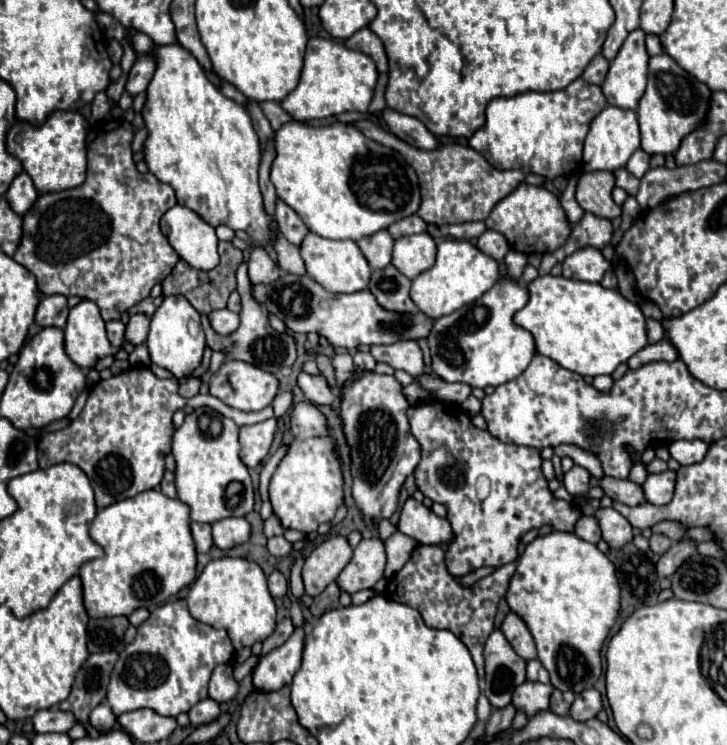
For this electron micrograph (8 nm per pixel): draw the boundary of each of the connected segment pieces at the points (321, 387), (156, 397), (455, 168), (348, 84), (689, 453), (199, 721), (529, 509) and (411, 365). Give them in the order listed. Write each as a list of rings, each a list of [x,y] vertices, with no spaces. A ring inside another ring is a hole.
[[[301,373],[299,375],[299,387],[307,395],[307,399],[311,399],[317,407],[325,407],[325,405],[333,403],[333,393],[331,393],[323,375],[313,377],[313,375]]]
[[[131,367],[119,375],[113,375],[105,381],[99,381],[81,411],[81,415],[65,429],[53,431],[41,437],[39,441],[39,467],[47,469],[55,463],[73,463],[79,465],[95,491],[97,509],[103,509],[111,503],[135,497],[143,491],[155,489],[165,473],[165,455],[171,453],[171,439],[175,433],[173,413],[179,407],[185,407],[185,399],[179,395],[179,383],[173,379],[159,379],[147,367]]]
[[[367,119],[353,121],[351,125],[355,125],[359,131],[363,131],[363,135],[367,135],[369,139],[375,139],[381,145],[399,151],[405,157],[405,161],[417,171],[417,177],[421,183],[421,197],[423,197],[417,215],[425,223],[431,223],[431,225],[485,221],[489,217],[491,209],[495,207],[495,203],[501,197],[507,197],[513,191],[513,187],[517,187],[525,179],[525,175],[519,169],[499,171],[499,169],[491,167],[483,159],[483,155],[479,155],[475,149],[465,147],[465,145],[443,145],[435,151],[423,151],[423,149],[417,149],[417,147],[397,139],[395,135],[377,127],[375,123],[371,123]]]
[[[313,37],[307,43],[301,81],[295,87],[295,91],[291,91],[281,101],[281,107],[297,121],[329,119],[347,111],[365,113],[373,99],[377,77],[379,73],[375,61],[369,55],[363,55],[361,51],[351,51],[343,43],[333,39]]]
[[[681,439],[681,441],[675,441],[675,443],[669,445],[669,453],[681,465],[693,465],[693,463],[699,463],[705,457],[707,447],[709,445],[703,443],[701,439],[693,439],[693,441]]]
[[[203,699],[199,703],[195,703],[195,707],[191,707],[189,711],[189,721],[193,725],[205,725],[211,723],[215,717],[219,717],[219,703],[215,703],[213,699]]]
[[[441,401],[421,403],[411,407],[407,411],[407,417],[411,423],[411,433],[421,443],[421,451],[423,451],[421,463],[415,469],[417,487],[425,497],[443,503],[447,507],[447,519],[455,533],[455,541],[449,545],[445,555],[445,563],[451,575],[463,577],[479,567],[501,567],[515,561],[519,541],[531,529],[539,529],[543,525],[551,525],[553,531],[571,533],[575,529],[575,519],[579,519],[583,511],[579,507],[573,507],[573,503],[569,501],[557,499],[551,493],[547,479],[541,473],[541,455],[537,449],[501,443],[489,431],[477,429],[471,423],[471,417],[459,405],[451,405],[451,403],[441,403]],[[481,475],[485,475],[491,485],[489,495],[485,499],[479,499],[475,491],[477,479]]]
[[[399,341],[393,345],[373,345],[371,355],[375,357],[375,361],[389,363],[393,369],[403,369],[411,373],[413,377],[419,377],[425,373],[423,351],[417,341]]]

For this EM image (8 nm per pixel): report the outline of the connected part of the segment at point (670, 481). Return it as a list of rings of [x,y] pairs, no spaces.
[[[663,471],[657,475],[649,475],[647,481],[643,483],[643,491],[645,491],[645,499],[653,505],[665,505],[673,499],[675,493],[675,471]]]

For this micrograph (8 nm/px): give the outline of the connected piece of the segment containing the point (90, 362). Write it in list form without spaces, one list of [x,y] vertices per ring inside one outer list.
[[[85,299],[73,307],[63,331],[67,355],[83,369],[91,369],[99,359],[117,353],[107,339],[105,323],[93,301]]]

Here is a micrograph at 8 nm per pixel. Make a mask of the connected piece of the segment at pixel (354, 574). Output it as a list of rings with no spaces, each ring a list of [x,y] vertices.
[[[379,537],[361,539],[355,547],[353,559],[341,571],[337,583],[347,593],[357,593],[361,589],[371,589],[385,569],[385,547]]]

